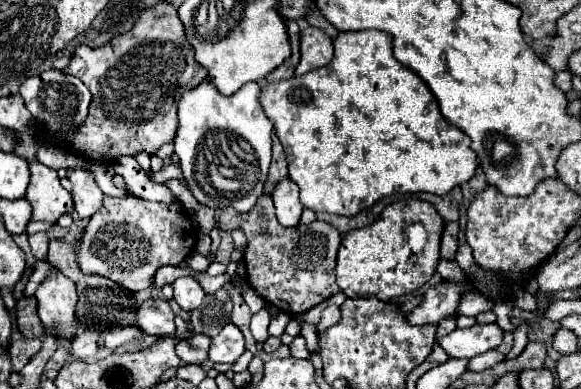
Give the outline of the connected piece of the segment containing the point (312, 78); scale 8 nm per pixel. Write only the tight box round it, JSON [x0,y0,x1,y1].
[260,31,478,217]

